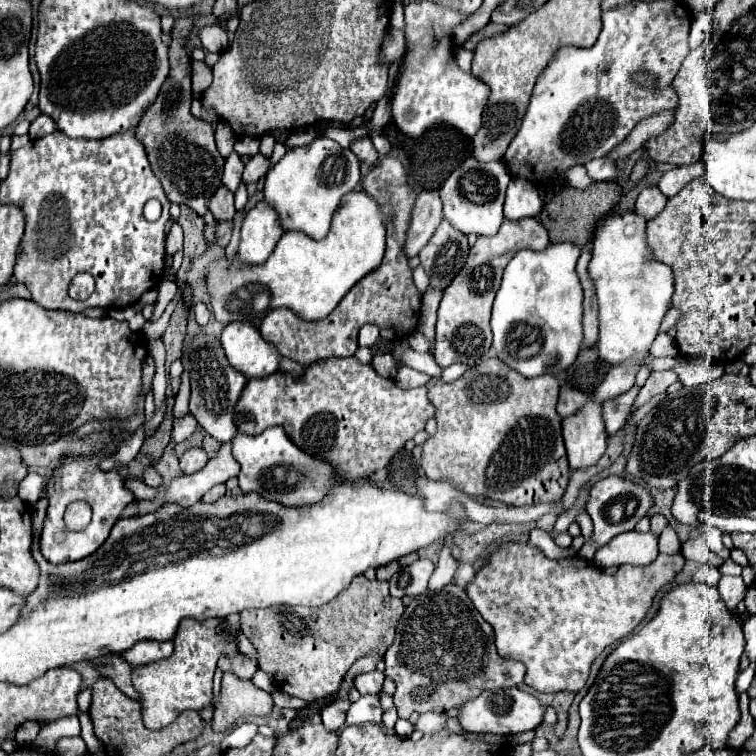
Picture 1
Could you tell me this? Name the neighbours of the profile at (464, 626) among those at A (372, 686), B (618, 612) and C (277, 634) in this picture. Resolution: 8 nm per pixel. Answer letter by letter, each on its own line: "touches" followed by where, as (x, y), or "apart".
A: touches (360, 673)
B: touches (494, 635)
C: touches (377, 651)

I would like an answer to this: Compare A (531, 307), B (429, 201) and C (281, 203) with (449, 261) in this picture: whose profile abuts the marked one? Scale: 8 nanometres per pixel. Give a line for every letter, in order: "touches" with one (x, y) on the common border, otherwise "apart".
A: apart
B: touches (430, 237)
C: apart

